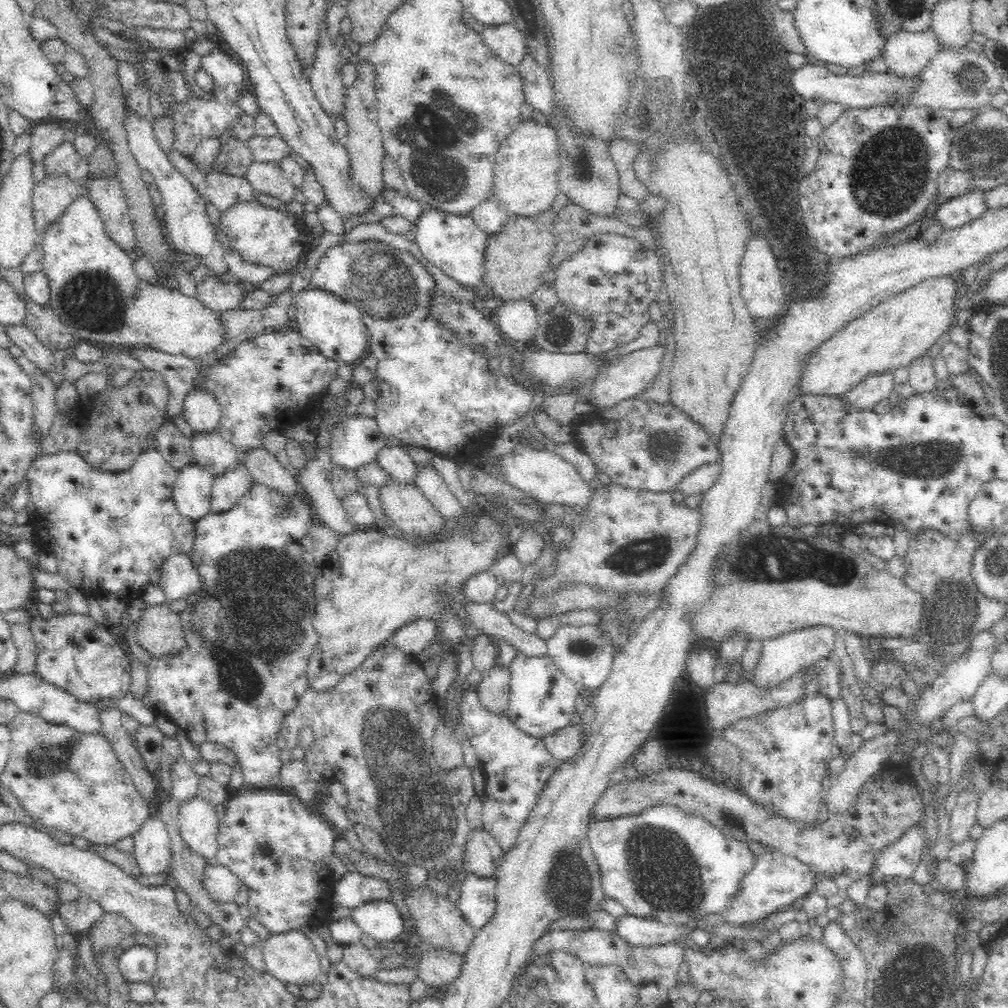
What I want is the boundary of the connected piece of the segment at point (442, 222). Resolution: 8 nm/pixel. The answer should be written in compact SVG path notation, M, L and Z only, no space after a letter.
M425 209L411 237L422 256L440 272L454 278L460 285L478 288L485 284L486 248L489 236L480 230L470 215L454 216L434 209Z

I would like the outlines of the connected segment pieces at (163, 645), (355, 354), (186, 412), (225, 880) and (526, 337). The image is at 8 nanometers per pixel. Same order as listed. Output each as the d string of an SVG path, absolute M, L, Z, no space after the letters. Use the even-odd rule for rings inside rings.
M168 603L148 606L144 616L136 624L134 631L144 651L150 653L150 657L176 656L186 649L187 640L181 625L181 616L170 609Z
M312 287L295 295L293 304L296 307L296 320L293 325L322 356L340 364L350 364L366 354L369 333L363 324L361 313L354 305Z
M210 388L190 390L181 404L181 415L194 433L205 435L217 430L221 421L221 408Z
M211 863L202 872L202 886L212 900L226 903L235 900L241 884L226 867Z
M531 299L507 300L499 304L491 318L504 338L532 344L537 331L537 314Z

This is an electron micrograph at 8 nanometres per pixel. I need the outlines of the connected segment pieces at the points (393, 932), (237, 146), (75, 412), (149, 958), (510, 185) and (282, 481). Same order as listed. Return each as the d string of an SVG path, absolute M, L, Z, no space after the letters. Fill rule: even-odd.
M371 901L360 904L350 913L363 934L376 942L396 941L403 933L403 919L390 901Z
M232 134L228 144L221 147L219 156L212 165L216 171L243 176L252 161L253 154L250 147L245 141Z
M150 369L137 370L124 386L114 387L109 378L106 388L95 396L87 399L79 399L73 410L69 411L72 418L83 432L80 443L76 446L77 453L88 465L100 472L124 471L130 469L145 451L150 450L156 440L157 430L162 422L166 420L166 400L168 398L168 387L164 377Z
M135 944L119 956L117 967L124 975L126 982L149 982L154 976L157 960L154 950L148 946Z
M534 119L521 120L516 130L500 144L496 152L493 177L494 198L507 214L535 216L551 208L560 192L557 182L559 144L553 126Z
M262 444L248 446L240 452L240 459L256 482L273 486L280 490L286 497L294 493L297 486L297 476L292 476L278 458L266 450Z

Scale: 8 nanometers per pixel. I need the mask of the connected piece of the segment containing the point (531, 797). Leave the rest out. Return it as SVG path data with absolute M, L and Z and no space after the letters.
M480 683L466 685L461 699L461 729L477 751L482 772L487 775L482 802L482 828L490 833L505 852L516 842L519 830L535 808L546 783L560 766L546 748L545 738L520 731L505 712L494 712L480 701Z

